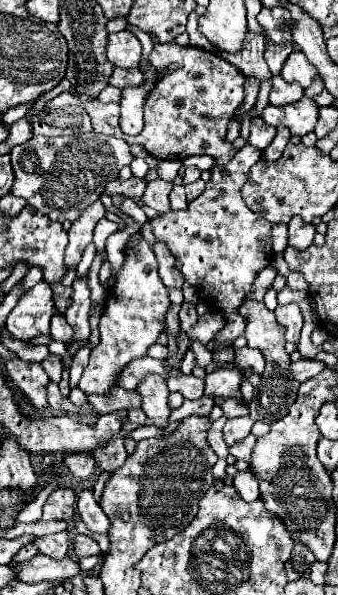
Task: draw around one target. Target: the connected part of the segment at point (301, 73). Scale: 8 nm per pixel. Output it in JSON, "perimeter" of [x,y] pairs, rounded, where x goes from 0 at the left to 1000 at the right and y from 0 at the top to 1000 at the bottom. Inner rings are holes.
{"perimeter":[[[867,86],[855,96],[849,96],[849,106],[831,119],[831,129],[855,139],[885,139],[896,150],[908,150],[932,129],[944,129],[938,123],[938,113],[920,109],[920,103],[891,89],[891,86]]]}

